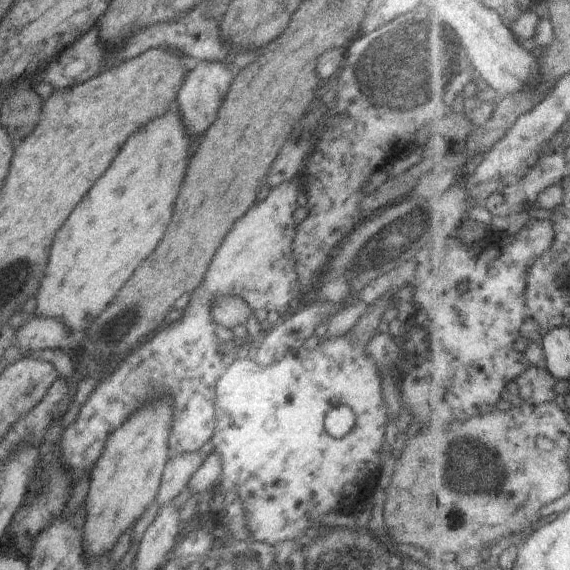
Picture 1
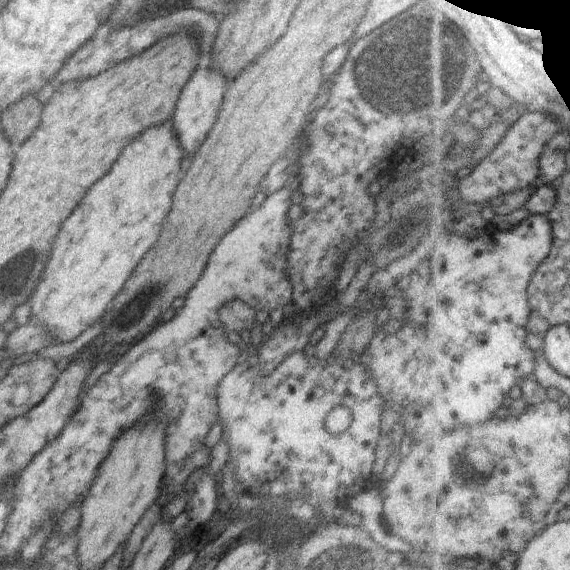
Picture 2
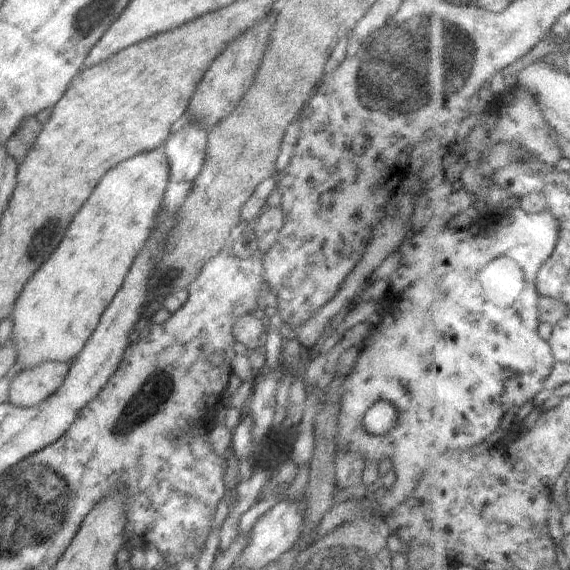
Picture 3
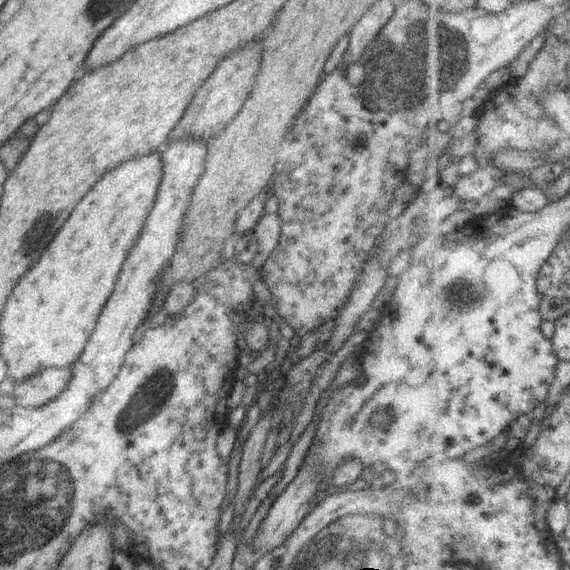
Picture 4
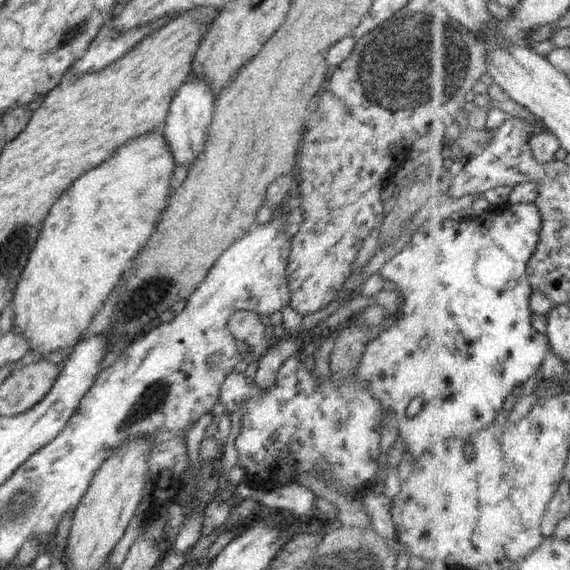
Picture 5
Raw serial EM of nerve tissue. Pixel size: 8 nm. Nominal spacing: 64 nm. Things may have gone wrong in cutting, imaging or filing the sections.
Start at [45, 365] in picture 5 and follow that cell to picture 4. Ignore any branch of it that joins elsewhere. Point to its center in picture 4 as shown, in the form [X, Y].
[37, 392]

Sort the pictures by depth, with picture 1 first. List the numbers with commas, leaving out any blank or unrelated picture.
1, 2, 5, 3, 4

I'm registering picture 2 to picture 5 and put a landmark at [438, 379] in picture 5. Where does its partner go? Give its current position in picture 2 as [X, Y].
[436, 383]

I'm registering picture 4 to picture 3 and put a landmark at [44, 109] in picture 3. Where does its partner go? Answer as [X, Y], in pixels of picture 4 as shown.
[42, 107]

